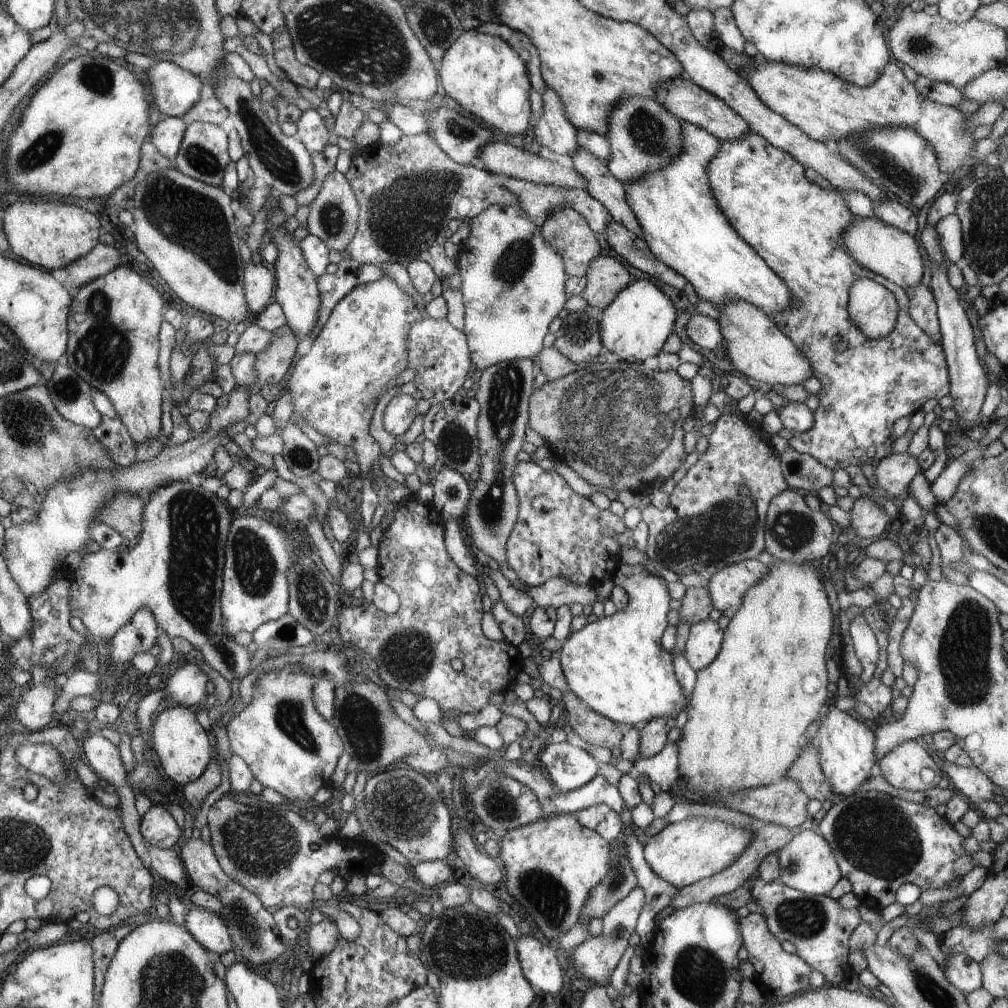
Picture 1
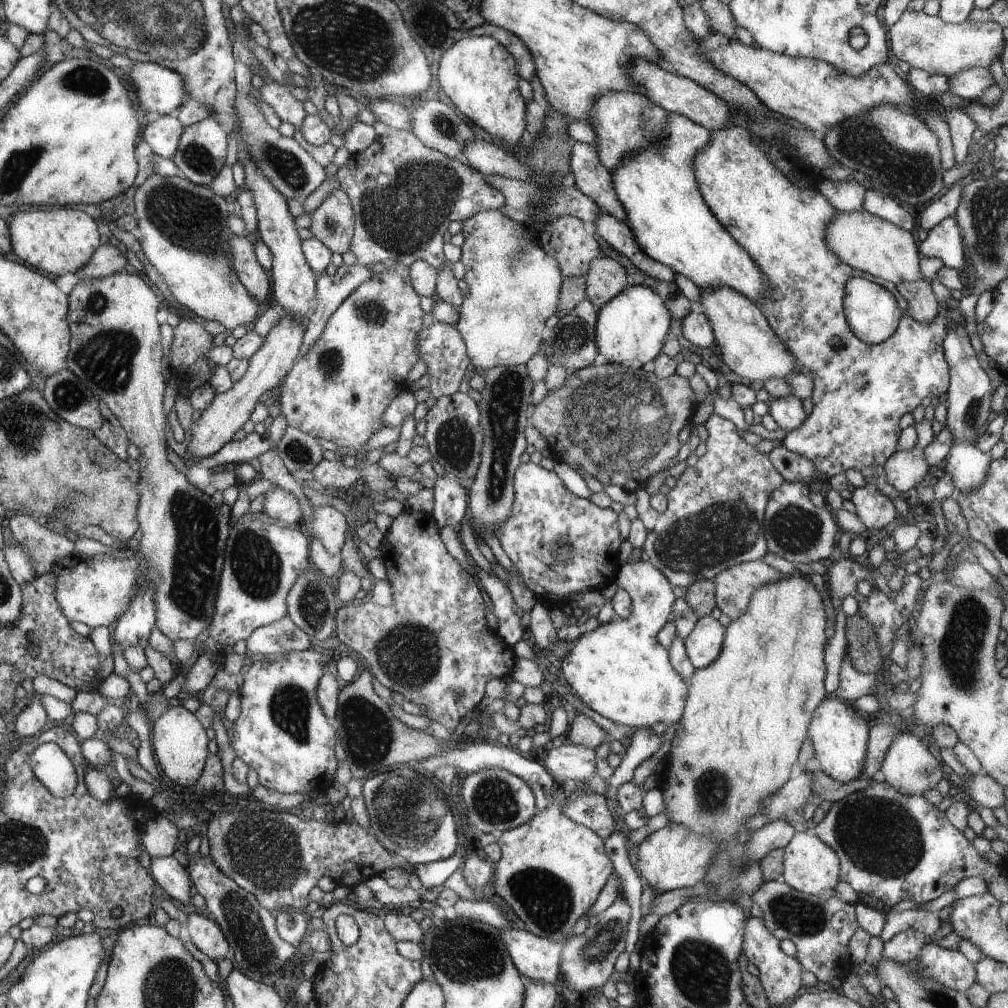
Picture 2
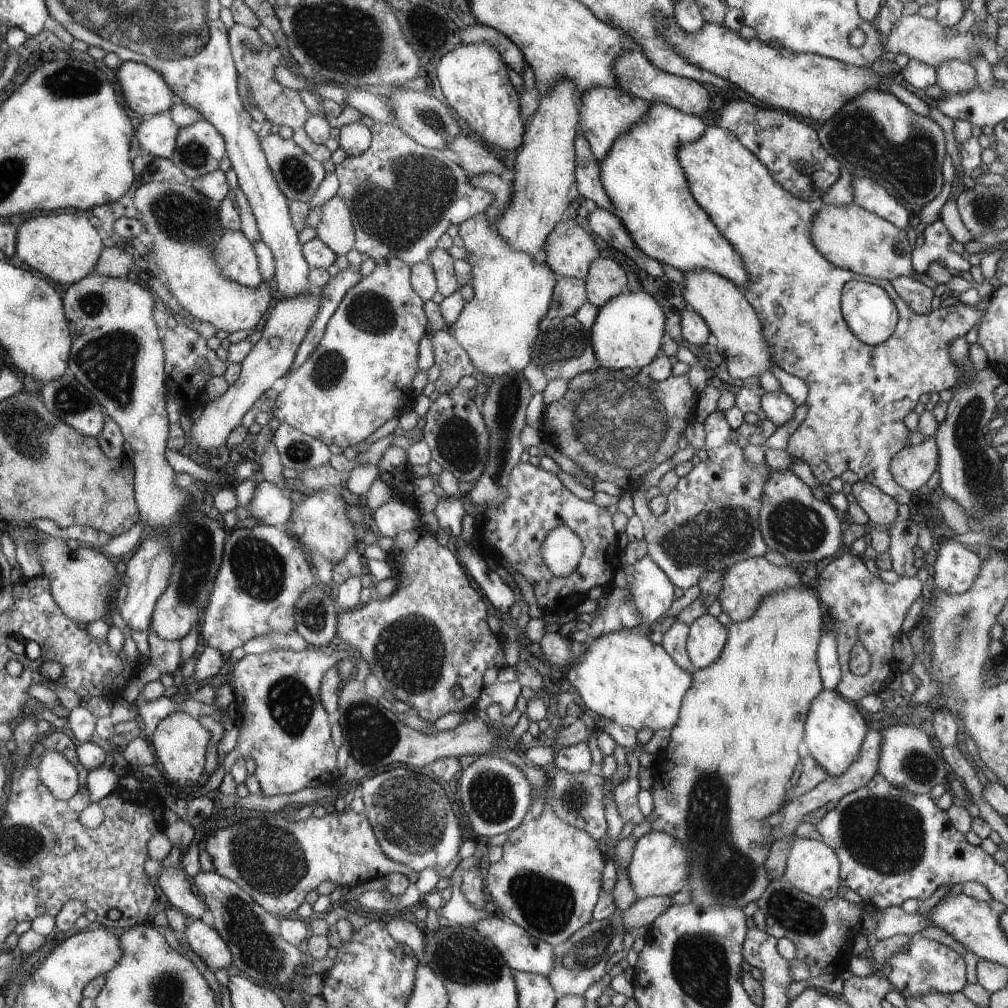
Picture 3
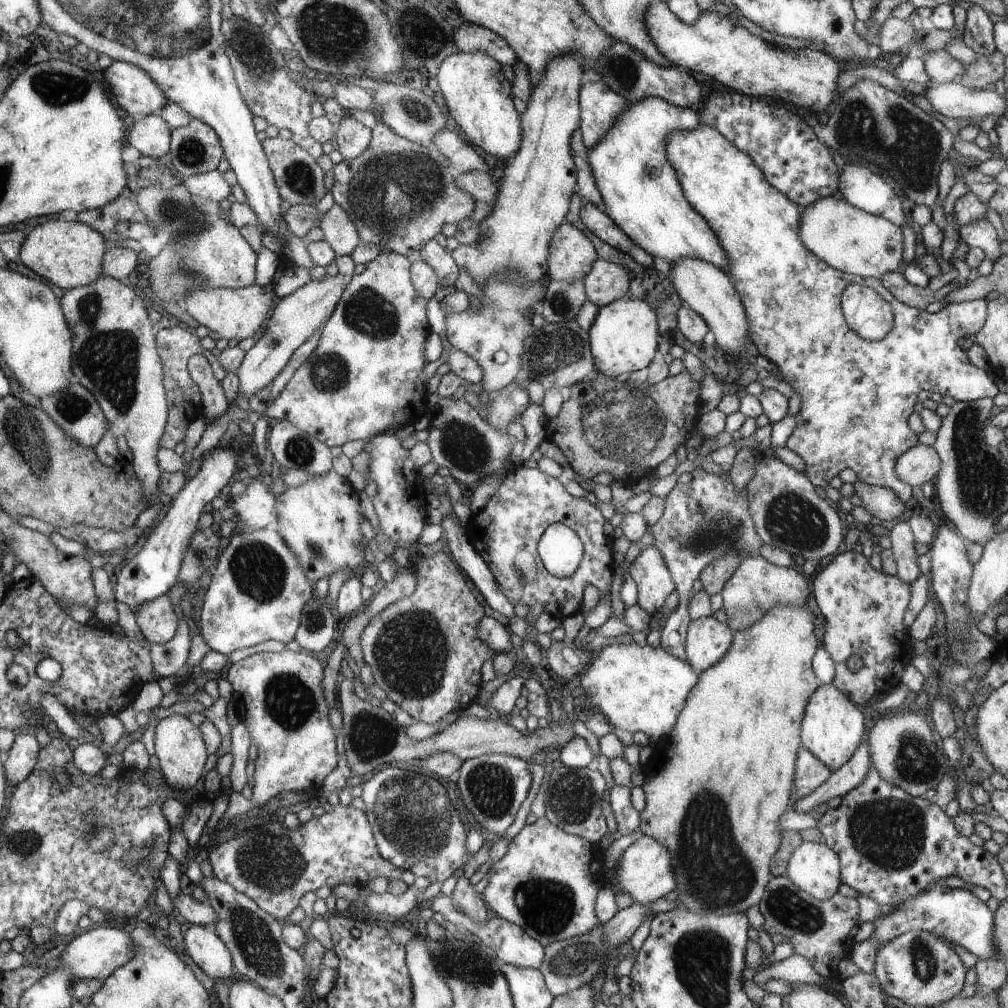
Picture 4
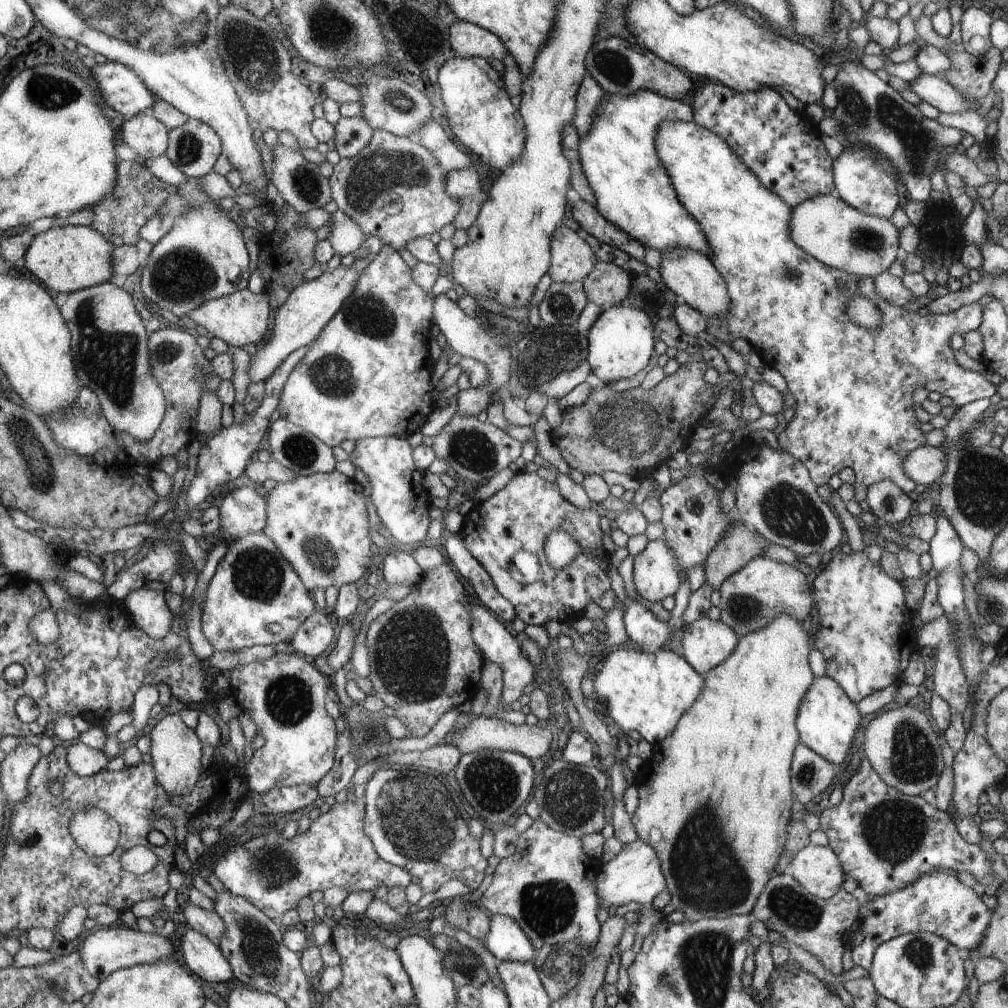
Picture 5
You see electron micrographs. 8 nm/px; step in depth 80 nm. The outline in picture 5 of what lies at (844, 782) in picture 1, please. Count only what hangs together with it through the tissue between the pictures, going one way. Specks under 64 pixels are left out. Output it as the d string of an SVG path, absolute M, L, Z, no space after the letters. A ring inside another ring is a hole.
M818 676L800 706L796 727L799 728L799 742L828 760L832 765L841 765L850 754L854 734L858 730L862 716L854 700L834 682L830 676Z

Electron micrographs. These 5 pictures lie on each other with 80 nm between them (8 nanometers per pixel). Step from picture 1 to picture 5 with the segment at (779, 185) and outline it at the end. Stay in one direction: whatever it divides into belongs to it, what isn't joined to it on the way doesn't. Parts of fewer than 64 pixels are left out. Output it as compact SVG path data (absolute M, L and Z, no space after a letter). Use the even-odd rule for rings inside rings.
M693 121L664 122L656 134L656 152L660 162L668 166L668 174L672 174L672 186L676 186L680 202L684 202L684 206L692 210L696 222L704 226L708 244L712 246L712 256L708 258L726 280L732 300L726 316L707 318L705 332L725 343L740 338L747 340L764 366L782 374L788 392L796 399L794 418L777 436L782 451L804 463L818 486L826 485L832 476L850 467L856 473L853 484L856 491L853 500L856 503L865 500L867 490L882 480L894 482L911 495L916 484L904 472L904 460L912 450L926 445L925 433L920 430L921 422L914 412L914 390L922 386L929 392L950 397L957 407L990 399L997 394L997 387L987 380L986 375L965 369L956 362L956 351L950 346L954 334L966 336L972 330L979 330L983 320L982 306L973 303L948 314L920 316L918 312L890 304L884 296L878 296L873 278L848 274L806 254L792 240L793 208L760 182L752 168L744 164L722 136ZM852 294L866 296L882 312L882 324L876 330L864 330L862 326L850 322L845 311L846 302Z

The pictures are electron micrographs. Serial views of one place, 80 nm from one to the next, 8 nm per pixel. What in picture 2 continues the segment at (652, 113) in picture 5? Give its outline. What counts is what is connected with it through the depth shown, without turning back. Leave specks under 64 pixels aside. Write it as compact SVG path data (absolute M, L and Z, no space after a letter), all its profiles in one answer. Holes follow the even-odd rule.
M680 114L668 118L668 138L660 146L650 146L632 158L626 158L620 170L612 172L614 192L626 210L626 223L635 232L639 246L656 262L690 278L708 294L722 286L744 294L752 302L774 296L774 286L768 282L763 268L750 252L710 212L703 190L696 182L692 158L700 150L708 150L712 132Z

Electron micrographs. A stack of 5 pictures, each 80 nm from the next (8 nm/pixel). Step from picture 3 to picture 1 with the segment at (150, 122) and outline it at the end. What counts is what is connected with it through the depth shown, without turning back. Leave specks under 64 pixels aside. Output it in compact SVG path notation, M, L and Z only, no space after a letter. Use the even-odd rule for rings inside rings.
M167 117L160 120L152 130L151 144L158 148L158 152L167 158L176 158L183 144L184 134L188 124L181 117Z

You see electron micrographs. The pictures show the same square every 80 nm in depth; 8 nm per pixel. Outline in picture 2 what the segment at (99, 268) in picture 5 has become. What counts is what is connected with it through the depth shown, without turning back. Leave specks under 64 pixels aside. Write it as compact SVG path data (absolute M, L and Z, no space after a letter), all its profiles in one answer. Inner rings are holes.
M57 205L28 207L20 211L6 219L12 251L21 262L36 266L38 270L52 274L53 278L63 274L75 274L83 269L100 247L98 226L84 212L60 208Z

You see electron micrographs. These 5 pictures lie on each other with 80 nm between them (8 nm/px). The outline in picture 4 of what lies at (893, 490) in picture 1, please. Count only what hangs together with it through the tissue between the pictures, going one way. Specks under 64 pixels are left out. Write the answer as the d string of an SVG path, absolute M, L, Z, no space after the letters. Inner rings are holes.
M919 443L899 458L895 470L904 483L914 488L923 486L927 482L933 483L940 470L940 462L933 446L924 446Z

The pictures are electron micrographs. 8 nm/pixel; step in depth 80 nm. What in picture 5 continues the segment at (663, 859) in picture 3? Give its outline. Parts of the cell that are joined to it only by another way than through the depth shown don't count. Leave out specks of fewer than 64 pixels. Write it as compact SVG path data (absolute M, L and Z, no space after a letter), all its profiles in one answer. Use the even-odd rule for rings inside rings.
M639 839L624 845L615 858L610 862L602 863L602 868L596 874L596 890L600 894L600 906L604 904L604 906L618 908L629 902L651 904L654 898L666 888L668 888L668 882L664 878L660 856L648 842L642 842Z

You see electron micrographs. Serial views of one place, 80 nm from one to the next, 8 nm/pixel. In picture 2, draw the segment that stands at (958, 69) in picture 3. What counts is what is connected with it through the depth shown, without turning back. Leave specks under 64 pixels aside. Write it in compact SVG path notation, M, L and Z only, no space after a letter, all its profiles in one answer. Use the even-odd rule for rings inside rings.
M972 68L964 70L958 76L947 78L950 82L950 92L964 100L978 101L984 91L991 85L996 84L996 78L990 68Z

